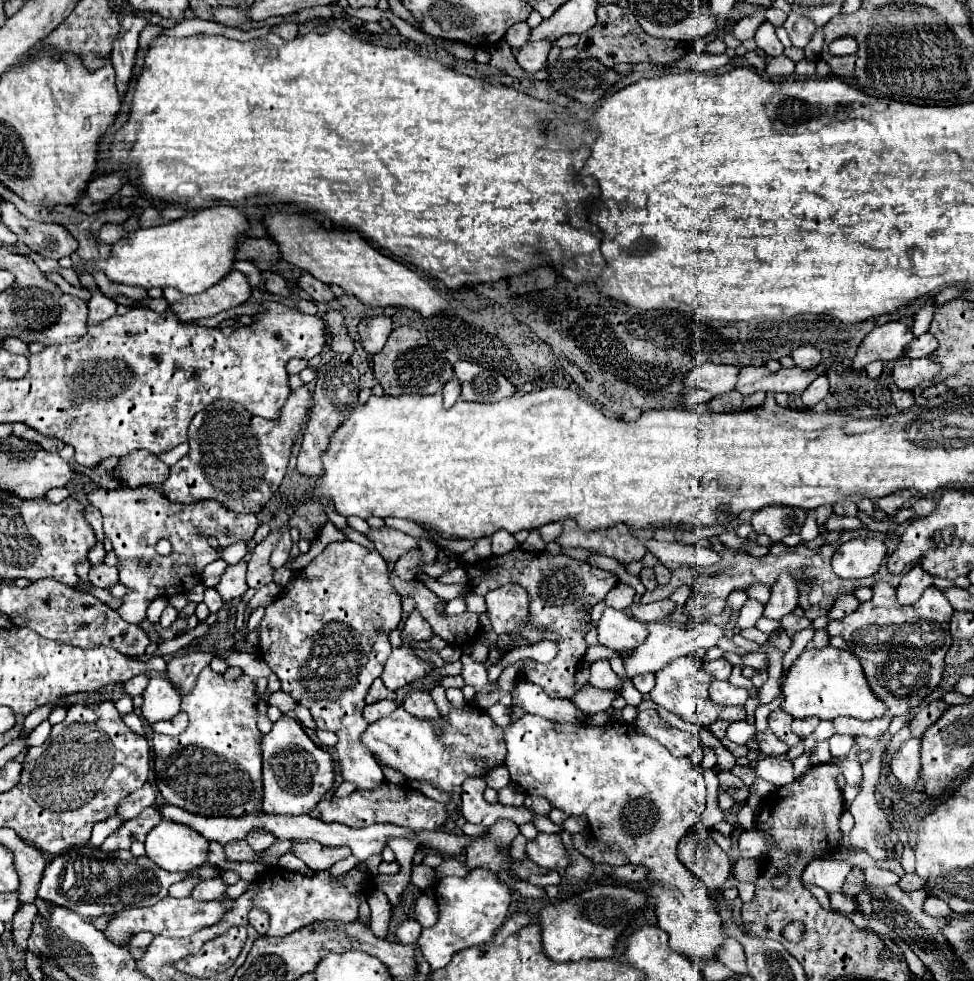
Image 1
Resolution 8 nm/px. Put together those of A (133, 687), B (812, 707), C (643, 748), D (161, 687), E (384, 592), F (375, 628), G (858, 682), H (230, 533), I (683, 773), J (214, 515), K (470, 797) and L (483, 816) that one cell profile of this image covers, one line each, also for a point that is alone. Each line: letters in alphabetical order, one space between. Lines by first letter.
A
B G
C I
D
E F
H J
K L

